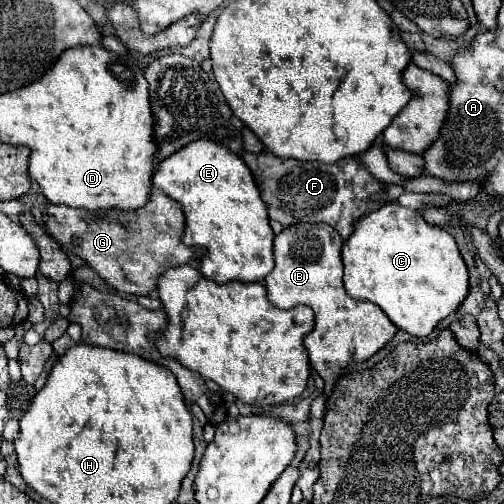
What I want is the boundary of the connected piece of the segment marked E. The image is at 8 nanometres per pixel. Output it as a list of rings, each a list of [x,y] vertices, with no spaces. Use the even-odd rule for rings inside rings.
[[[191,141],[185,149],[161,161],[151,177],[153,187],[183,207],[183,243],[207,249],[199,271],[215,281],[263,281],[273,271],[273,231],[265,203],[241,157],[213,141]]]

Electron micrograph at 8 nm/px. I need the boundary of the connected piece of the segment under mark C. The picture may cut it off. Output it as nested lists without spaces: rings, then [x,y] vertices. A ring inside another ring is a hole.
[[[387,203],[355,223],[353,235],[343,243],[343,267],[343,285],[349,297],[379,305],[397,329],[413,337],[427,337],[441,319],[461,305],[469,289],[469,273],[453,235],[447,229],[425,223],[415,209],[401,207],[399,203]]]

